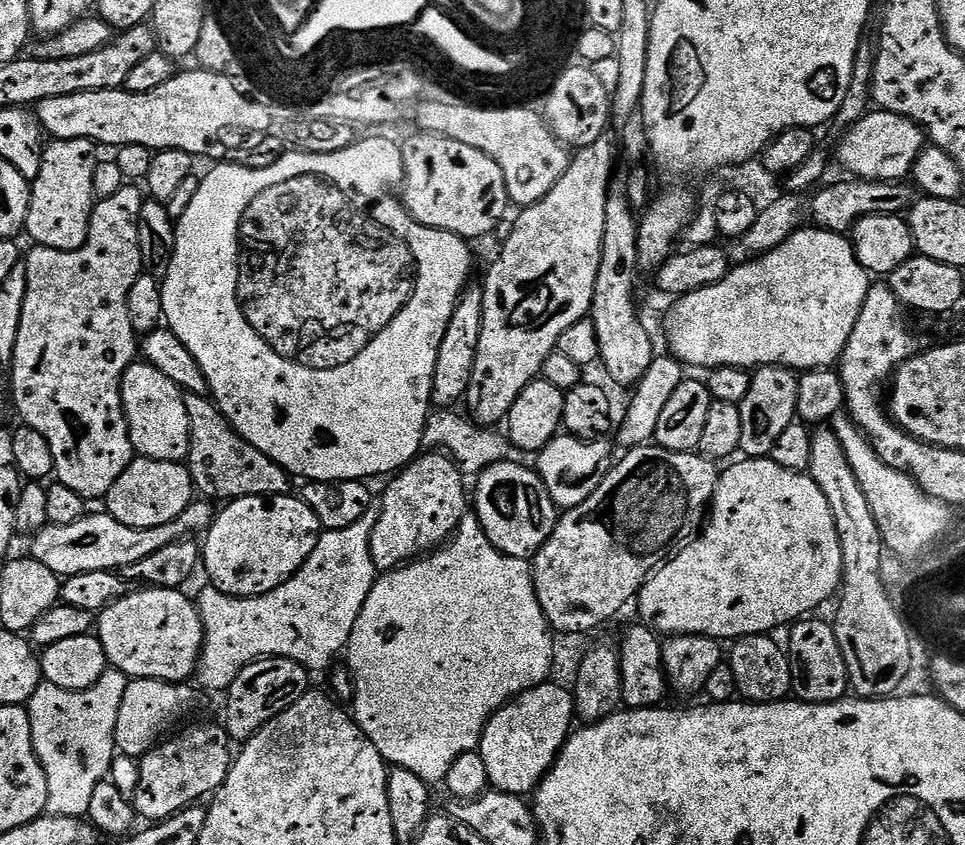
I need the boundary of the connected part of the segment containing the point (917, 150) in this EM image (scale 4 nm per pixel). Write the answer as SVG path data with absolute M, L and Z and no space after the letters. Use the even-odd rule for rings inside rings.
M869 110L862 119L847 129L840 140L840 164L849 177L858 180L907 181L912 167L926 147L924 129L902 114Z

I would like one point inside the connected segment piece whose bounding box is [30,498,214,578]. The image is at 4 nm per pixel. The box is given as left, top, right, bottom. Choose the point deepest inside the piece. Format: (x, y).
(99, 542)

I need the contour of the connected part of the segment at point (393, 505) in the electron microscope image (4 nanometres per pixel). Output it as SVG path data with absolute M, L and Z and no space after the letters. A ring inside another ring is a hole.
M428 450L417 456L388 482L384 501L378 504L380 517L366 545L380 574L391 572L441 547L470 508L470 496L467 491L464 493L465 481L456 463L439 450Z

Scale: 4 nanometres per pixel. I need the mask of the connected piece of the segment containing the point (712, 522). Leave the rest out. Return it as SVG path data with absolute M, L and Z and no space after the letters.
M748 458L743 462L745 463L744 472L721 471L720 480L712 495L706 523L699 535L675 553L671 560L661 564L640 589L638 593L638 605L640 604L638 620L645 628L650 628L653 632L663 634L668 638L708 636L711 640L735 642L741 640L743 636L762 636L775 633L775 628L780 628L783 624L791 626L805 619L809 614L815 613L812 612L815 608L822 607L831 596L833 599L839 593L844 579L842 546L840 545L840 535L834 526L834 514L830 514L830 502L826 502L826 494L822 494L822 490L818 490L818 486L812 481L811 476L794 470L786 470L775 464L771 458Z

